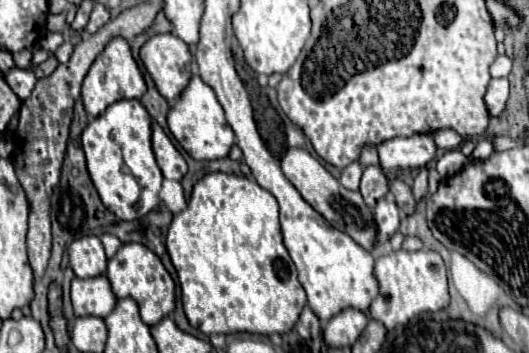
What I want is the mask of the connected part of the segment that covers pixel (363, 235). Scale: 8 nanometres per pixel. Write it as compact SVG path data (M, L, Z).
M290 148L284 158L282 158L282 172L284 176L294 184L294 188L302 194L302 198L316 210L320 212L334 228L346 232L354 242L358 242L362 248L368 252L374 250L376 246L376 222L372 216L372 210L364 204L360 192L346 190L310 152L300 150L300 148Z

